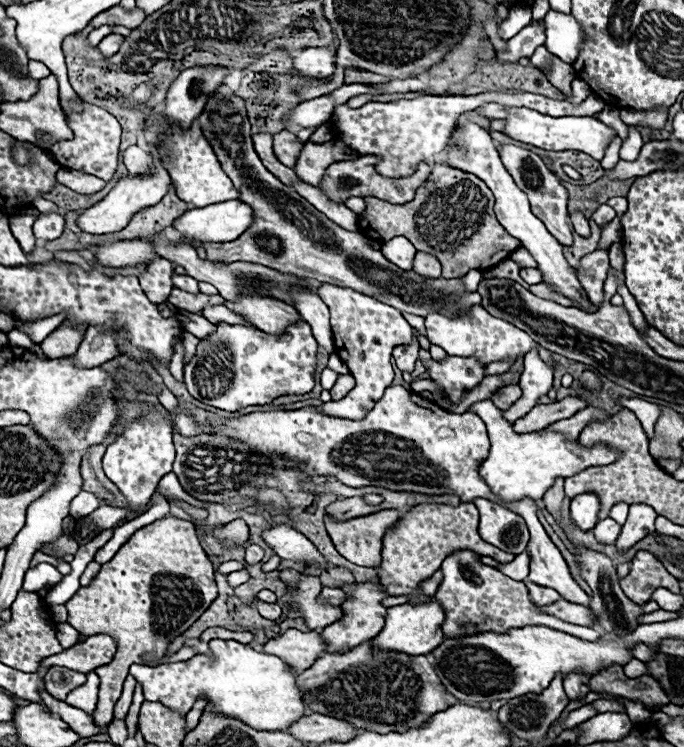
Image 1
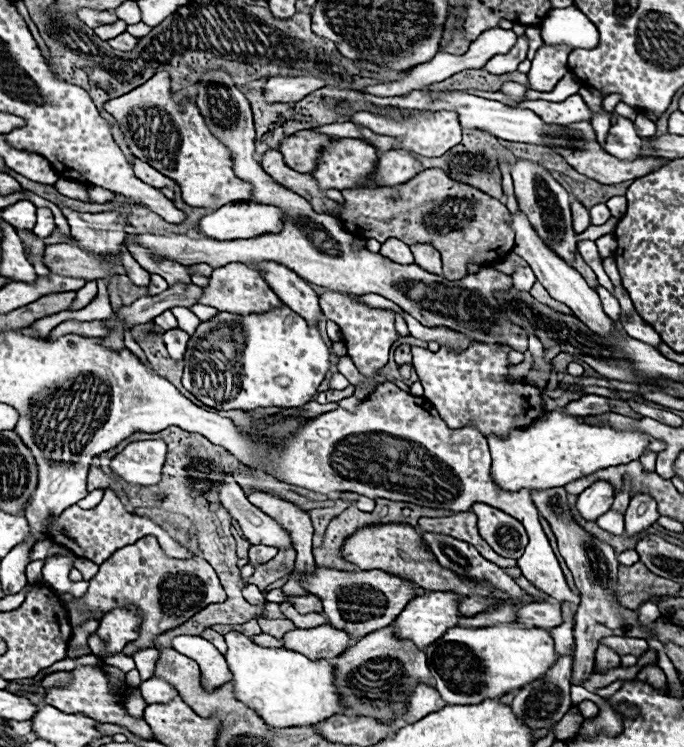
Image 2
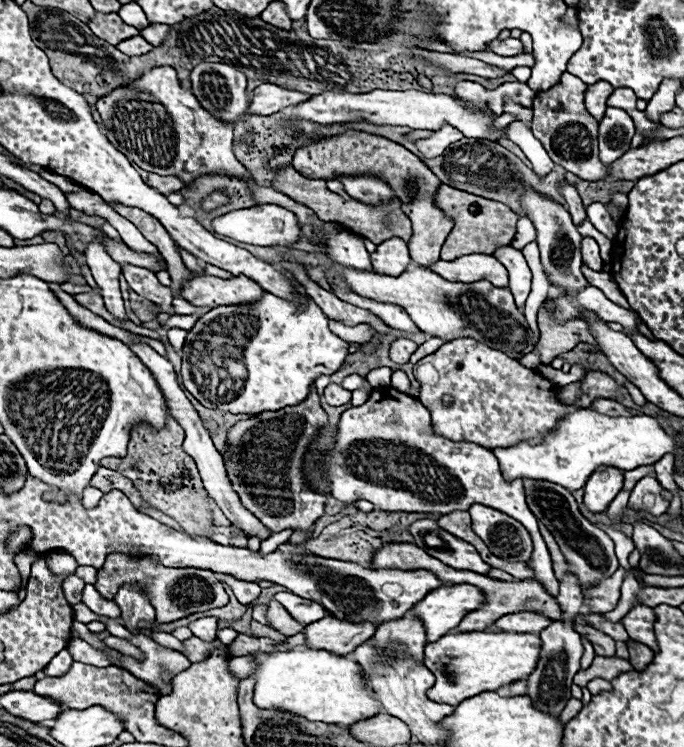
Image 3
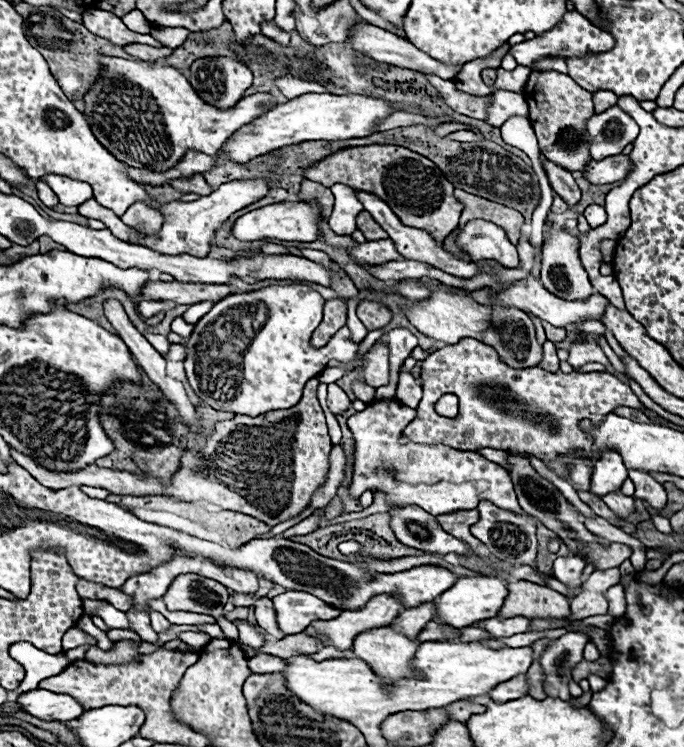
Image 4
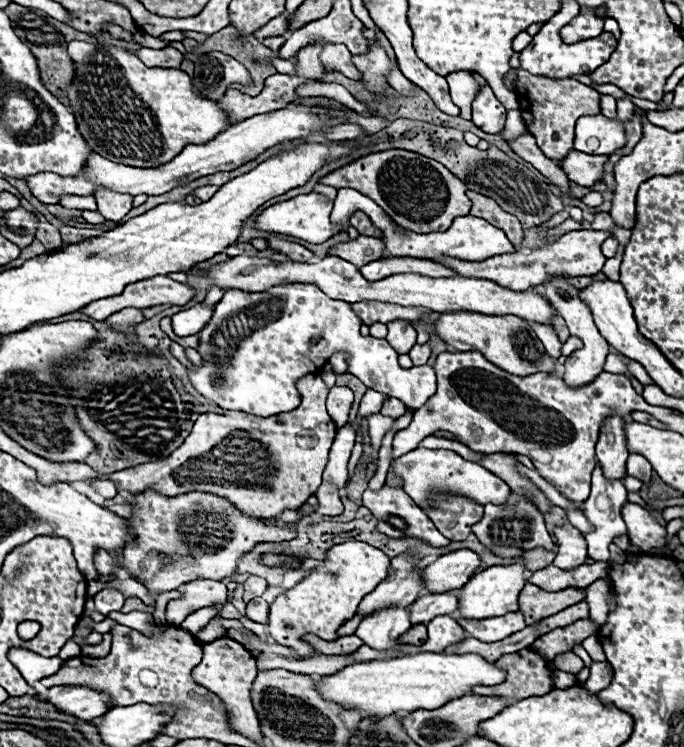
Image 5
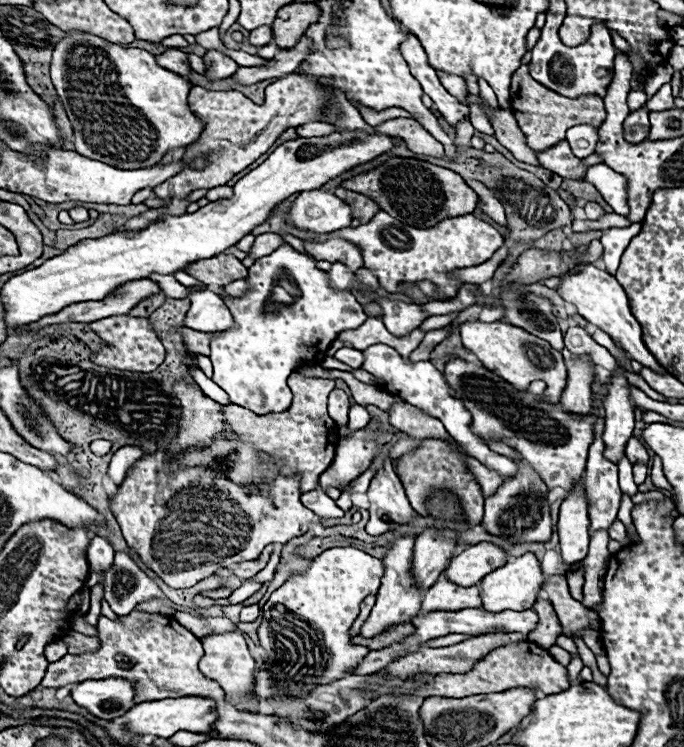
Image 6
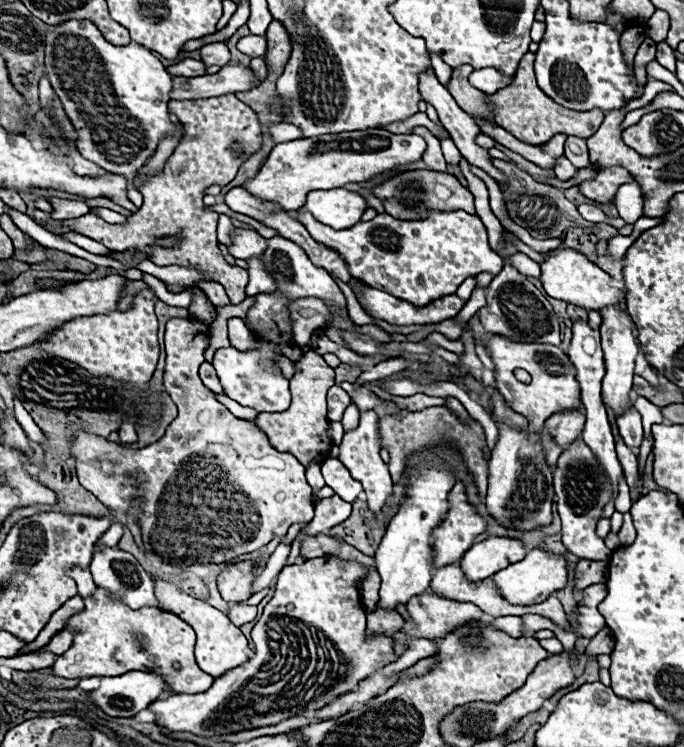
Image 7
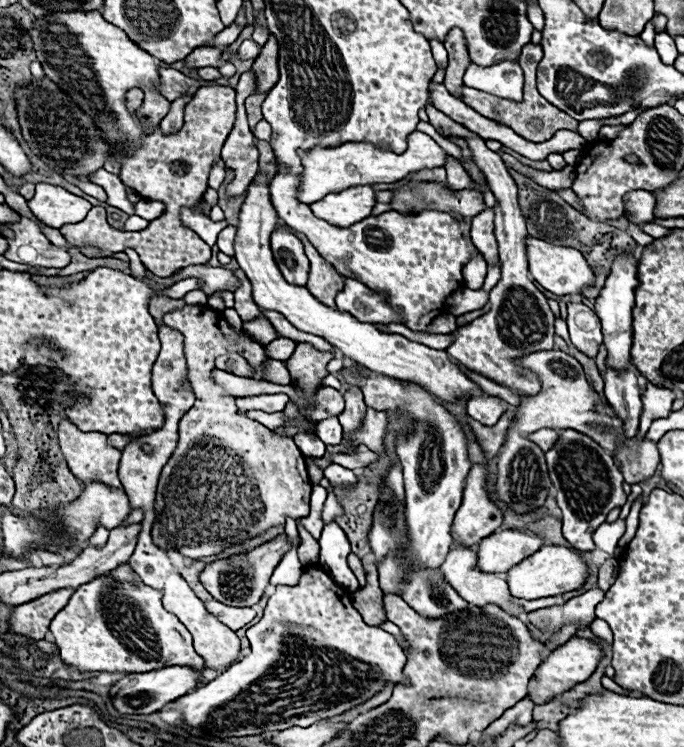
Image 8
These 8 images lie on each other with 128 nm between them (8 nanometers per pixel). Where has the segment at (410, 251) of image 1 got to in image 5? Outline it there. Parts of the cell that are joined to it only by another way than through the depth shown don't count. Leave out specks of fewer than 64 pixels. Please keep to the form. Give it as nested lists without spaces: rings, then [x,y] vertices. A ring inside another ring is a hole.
[[[358,236],[356,240],[348,240],[344,244],[336,244],[330,248],[330,256],[340,256],[358,268],[372,260],[380,260],[384,252],[384,242],[372,236]]]

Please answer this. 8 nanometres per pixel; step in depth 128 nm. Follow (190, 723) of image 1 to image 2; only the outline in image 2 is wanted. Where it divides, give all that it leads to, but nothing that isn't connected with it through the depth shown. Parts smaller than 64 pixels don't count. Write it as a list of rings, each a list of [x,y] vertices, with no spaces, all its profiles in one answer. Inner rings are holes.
[[[178,636],[172,640],[176,652],[198,662],[202,670],[202,690],[212,692],[230,680],[230,672],[224,656],[216,650],[214,644],[200,636]]]

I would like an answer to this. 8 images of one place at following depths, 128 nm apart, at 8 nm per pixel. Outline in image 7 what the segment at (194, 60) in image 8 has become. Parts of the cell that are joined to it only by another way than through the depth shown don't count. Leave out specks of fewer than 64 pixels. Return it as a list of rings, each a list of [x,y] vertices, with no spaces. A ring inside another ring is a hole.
[[[214,42],[214,44],[202,46],[200,52],[202,52],[202,62],[204,62],[206,66],[230,64],[230,50],[228,50],[226,42]]]

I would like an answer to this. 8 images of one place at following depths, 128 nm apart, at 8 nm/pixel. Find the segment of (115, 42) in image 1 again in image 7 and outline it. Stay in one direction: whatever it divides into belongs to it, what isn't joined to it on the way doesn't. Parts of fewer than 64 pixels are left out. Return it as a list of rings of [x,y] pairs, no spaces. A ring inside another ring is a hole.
[[[186,58],[186,60],[180,60],[180,62],[174,62],[168,66],[168,72],[172,76],[202,76],[206,74],[206,68],[200,60],[192,60],[192,58]]]

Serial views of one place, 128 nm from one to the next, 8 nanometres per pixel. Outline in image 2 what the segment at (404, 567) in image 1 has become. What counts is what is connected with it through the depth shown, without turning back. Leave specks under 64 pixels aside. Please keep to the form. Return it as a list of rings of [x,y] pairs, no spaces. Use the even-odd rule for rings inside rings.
[[[468,510],[468,512],[456,512],[454,516],[446,516],[446,518],[420,518],[416,528],[420,528],[420,532],[446,534],[446,536],[464,540],[464,542],[476,546],[476,550],[478,550],[486,560],[492,560],[492,562],[498,564],[500,568],[516,566],[516,560],[508,560],[508,558],[498,556],[498,554],[492,552],[492,548],[480,538],[478,526],[476,526],[476,514],[474,514],[472,510]]]

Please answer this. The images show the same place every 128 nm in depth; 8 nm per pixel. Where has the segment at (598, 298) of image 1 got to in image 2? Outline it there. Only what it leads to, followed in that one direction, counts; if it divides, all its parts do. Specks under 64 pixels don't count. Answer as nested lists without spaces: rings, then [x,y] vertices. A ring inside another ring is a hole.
[[[612,234],[600,237],[595,241],[595,243],[602,259],[612,256],[617,248],[616,239],[612,236]],[[600,285],[596,287],[595,291],[601,300],[606,315],[608,315],[613,321],[619,320],[619,316],[617,315],[620,314],[620,306],[617,299]]]

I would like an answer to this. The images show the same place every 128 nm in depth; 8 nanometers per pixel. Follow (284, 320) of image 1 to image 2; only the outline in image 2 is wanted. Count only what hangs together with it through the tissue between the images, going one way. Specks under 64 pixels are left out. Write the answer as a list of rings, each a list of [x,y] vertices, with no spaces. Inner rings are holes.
[[[242,262],[226,264],[224,268],[216,268],[210,276],[210,286],[204,288],[204,296],[200,298],[200,302],[214,306],[220,312],[234,312],[238,316],[264,314],[268,310],[284,306],[280,302],[280,298],[272,292],[272,288],[266,284],[266,280],[260,276],[260,272],[248,264],[242,264]]]

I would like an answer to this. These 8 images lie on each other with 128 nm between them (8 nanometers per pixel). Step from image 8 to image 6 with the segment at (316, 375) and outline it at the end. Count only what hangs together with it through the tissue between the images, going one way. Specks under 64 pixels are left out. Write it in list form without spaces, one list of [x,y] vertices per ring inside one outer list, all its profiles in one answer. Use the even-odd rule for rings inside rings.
[[[294,372],[288,378],[292,384],[294,402],[286,412],[258,416],[236,404],[222,406],[226,418],[228,434],[214,436],[212,446],[194,448],[174,456],[174,462],[180,468],[214,468],[228,476],[230,482],[238,484],[244,490],[260,490],[264,482],[272,482],[278,476],[300,476],[300,492],[310,492],[318,486],[318,476],[332,464],[336,444],[338,444],[338,426],[326,412],[328,394],[334,390],[334,380],[330,378],[308,378]],[[234,434],[234,436],[230,436]],[[260,454],[268,454],[264,462]]]

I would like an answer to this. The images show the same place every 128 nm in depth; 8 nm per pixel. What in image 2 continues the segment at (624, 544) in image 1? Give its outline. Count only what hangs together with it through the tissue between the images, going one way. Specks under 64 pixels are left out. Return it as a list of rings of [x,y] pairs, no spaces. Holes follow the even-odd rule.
[[[640,494],[634,496],[630,500],[630,506],[624,514],[626,520],[626,534],[628,536],[636,536],[640,532],[644,532],[646,528],[650,528],[656,520],[658,520],[658,508],[656,502],[648,496],[648,494]]]

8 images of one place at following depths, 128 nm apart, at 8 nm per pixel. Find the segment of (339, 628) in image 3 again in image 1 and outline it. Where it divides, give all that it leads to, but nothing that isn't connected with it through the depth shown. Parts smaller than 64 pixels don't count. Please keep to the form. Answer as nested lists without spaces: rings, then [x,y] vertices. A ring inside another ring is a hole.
[[[290,628],[286,634],[268,640],[262,646],[264,654],[280,656],[280,660],[292,668],[292,672],[304,672],[304,668],[312,666],[316,656],[324,654],[324,642],[320,640],[320,632],[300,632]]]

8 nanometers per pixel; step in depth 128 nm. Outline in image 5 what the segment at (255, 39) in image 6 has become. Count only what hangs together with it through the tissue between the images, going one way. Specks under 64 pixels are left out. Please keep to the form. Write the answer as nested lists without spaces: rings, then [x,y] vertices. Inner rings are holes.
[[[282,14],[280,18],[274,18],[266,24],[266,28],[260,28],[260,32],[256,32],[256,38],[268,38],[268,36],[282,36],[288,32],[288,14]]]

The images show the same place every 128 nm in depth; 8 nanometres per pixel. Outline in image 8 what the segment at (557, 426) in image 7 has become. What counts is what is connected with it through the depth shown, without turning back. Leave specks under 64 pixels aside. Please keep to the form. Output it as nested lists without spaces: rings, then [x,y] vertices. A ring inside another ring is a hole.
[[[540,428],[538,432],[534,432],[534,436],[530,436],[530,440],[536,442],[536,444],[540,444],[540,448],[544,452],[548,452],[556,444],[556,440],[560,438],[562,432],[564,430],[556,430],[556,428]]]

